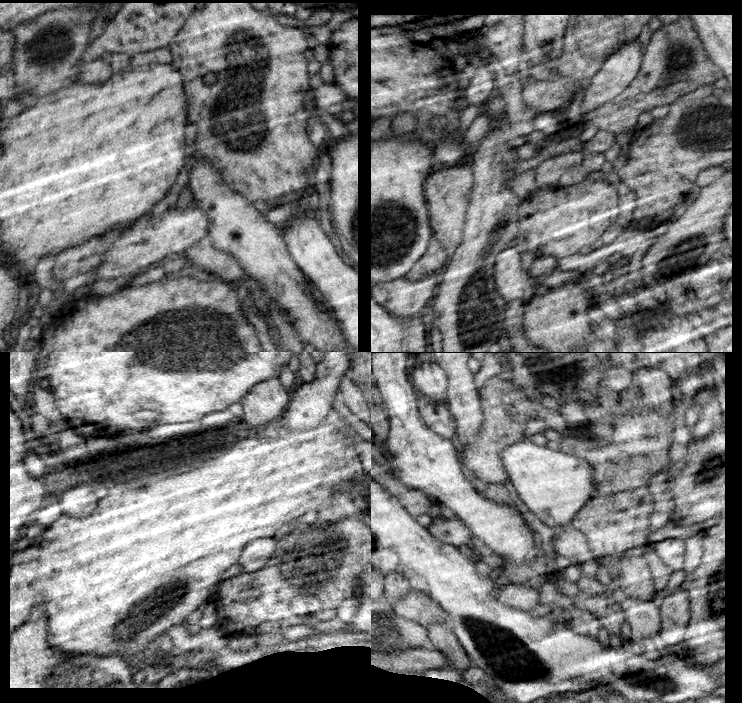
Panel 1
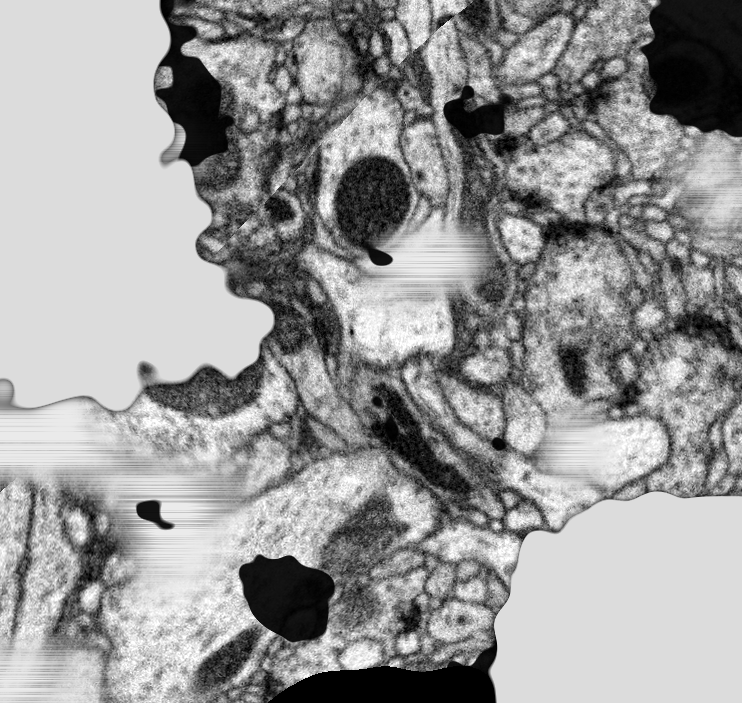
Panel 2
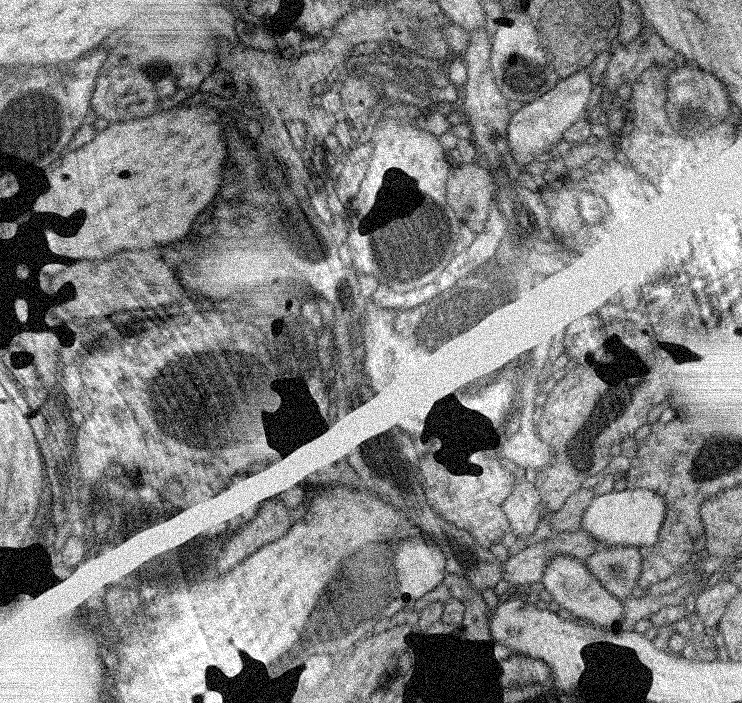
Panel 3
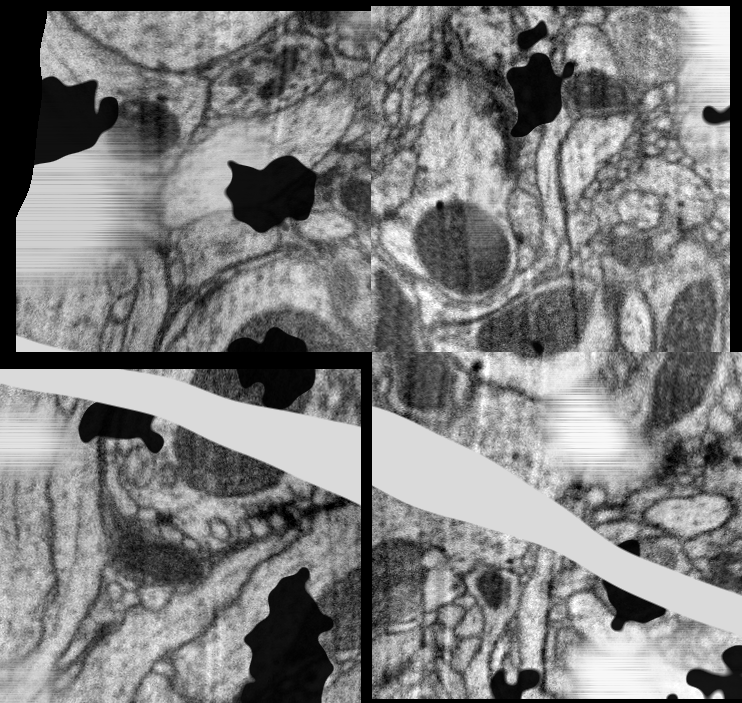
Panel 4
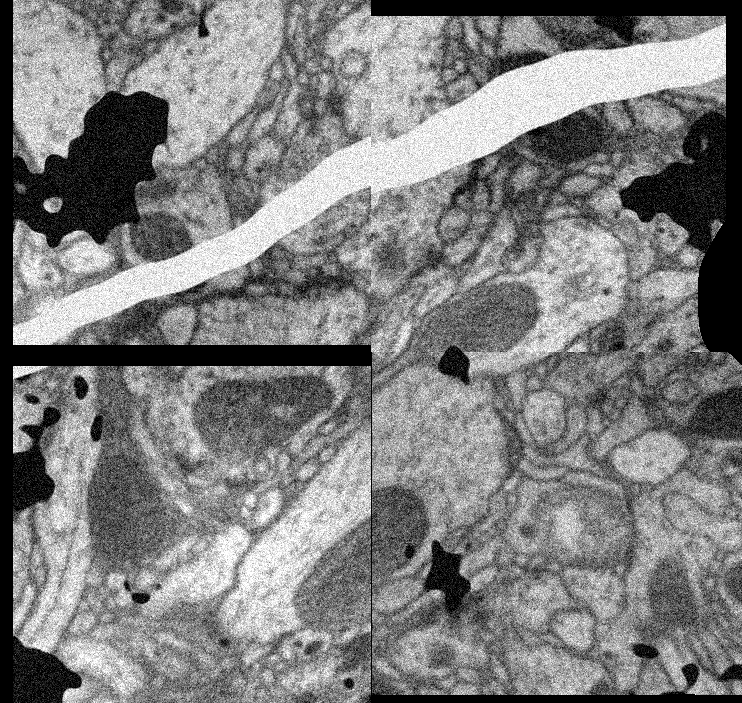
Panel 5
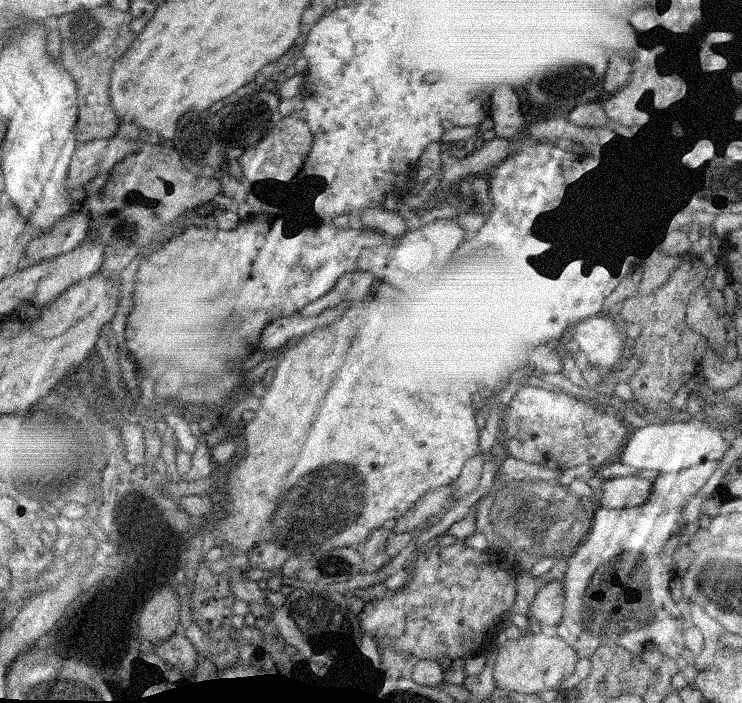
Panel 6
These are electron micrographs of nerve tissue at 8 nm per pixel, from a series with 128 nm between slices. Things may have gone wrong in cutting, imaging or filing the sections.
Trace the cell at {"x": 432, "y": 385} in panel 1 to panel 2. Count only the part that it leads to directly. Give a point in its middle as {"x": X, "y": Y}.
{"x": 491, "y": 368}

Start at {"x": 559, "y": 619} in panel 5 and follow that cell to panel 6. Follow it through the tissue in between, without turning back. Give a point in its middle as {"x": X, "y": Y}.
{"x": 549, "y": 607}

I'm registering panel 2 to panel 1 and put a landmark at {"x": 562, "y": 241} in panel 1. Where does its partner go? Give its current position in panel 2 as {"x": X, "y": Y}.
{"x": 554, "y": 193}

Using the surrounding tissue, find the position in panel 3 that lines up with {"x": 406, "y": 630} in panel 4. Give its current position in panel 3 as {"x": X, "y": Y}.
{"x": 390, "y": 630}

